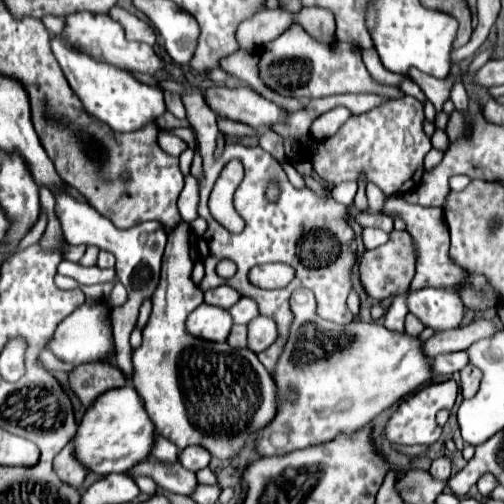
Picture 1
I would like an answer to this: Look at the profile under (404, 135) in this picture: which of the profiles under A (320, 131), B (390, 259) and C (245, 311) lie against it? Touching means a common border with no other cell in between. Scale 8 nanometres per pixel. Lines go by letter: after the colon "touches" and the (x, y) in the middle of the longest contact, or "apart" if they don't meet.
A: touches (338, 129)
B: apart
C: apart

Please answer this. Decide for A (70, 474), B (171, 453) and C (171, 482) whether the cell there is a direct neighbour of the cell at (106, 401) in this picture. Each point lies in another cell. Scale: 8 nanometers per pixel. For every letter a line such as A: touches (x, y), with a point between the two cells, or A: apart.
A: touches (78, 458)
B: touches (154, 445)
C: touches (138, 463)

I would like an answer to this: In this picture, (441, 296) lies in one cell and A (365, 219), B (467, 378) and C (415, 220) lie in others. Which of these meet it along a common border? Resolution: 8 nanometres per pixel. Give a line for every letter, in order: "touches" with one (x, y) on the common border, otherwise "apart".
A: apart
B: apart
C: touches (436, 288)

